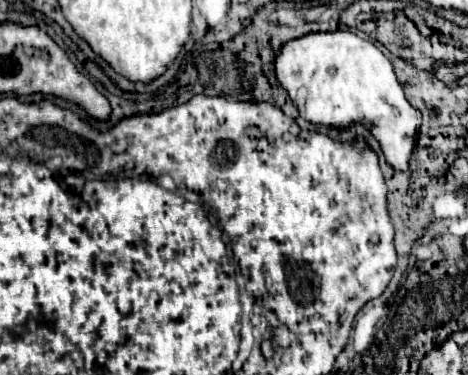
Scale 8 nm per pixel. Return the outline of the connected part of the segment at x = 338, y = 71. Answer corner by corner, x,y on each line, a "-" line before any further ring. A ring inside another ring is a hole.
350,31
306,35
298,41
290,41
290,45
284,45
274,65
276,65
276,77
280,85
288,91
292,103
298,107
300,117
304,117
306,121
314,125
326,125
332,129
348,129
352,125
364,125
380,143
386,163
394,171
408,169
412,149
416,147
416,141
418,141
422,115
404,97
402,85
396,79
392,63
368,39
360,39
358,35

